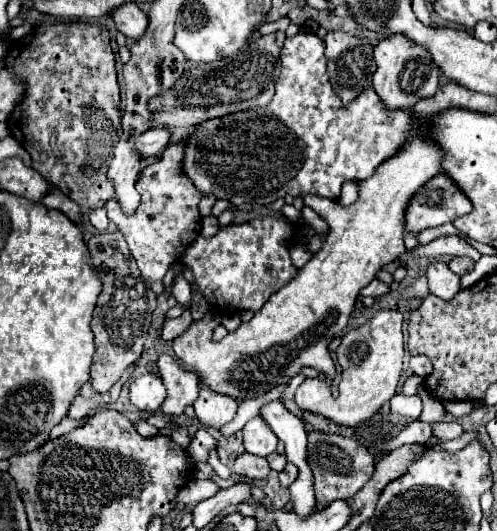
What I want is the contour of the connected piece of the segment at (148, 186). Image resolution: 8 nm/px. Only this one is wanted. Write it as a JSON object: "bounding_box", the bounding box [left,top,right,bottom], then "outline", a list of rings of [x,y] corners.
{"bounding_box":[104,144,202,294],"outline":[[[172,144],[164,150],[162,160],[154,162],[142,172],[138,180],[138,192],[142,196],[142,204],[132,216],[124,218],[114,198],[104,204],[108,218],[122,230],[142,276],[150,282],[156,294],[164,290],[162,286],[164,274],[176,260],[184,256],[188,244],[192,244],[192,240],[196,240],[202,230],[202,216],[198,212],[198,202],[202,194],[196,192],[194,184],[182,174],[180,170],[182,156],[184,156],[184,144]]]}

